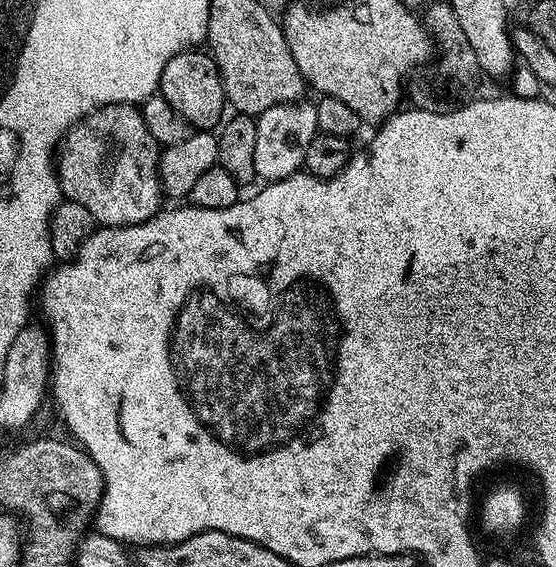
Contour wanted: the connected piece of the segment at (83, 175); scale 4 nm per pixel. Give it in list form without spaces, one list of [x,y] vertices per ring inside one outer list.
[[[125,103],[122,105],[104,105],[101,109],[96,109],[93,113],[81,119],[76,125],[69,129],[64,140],[58,146],[58,160],[55,162],[56,178],[60,180],[60,192],[65,198],[74,203],[82,203],[82,207],[86,207],[86,211],[90,211],[90,215],[101,226],[115,227],[117,225],[137,225],[143,221],[149,221],[157,213],[161,212],[162,190],[160,187],[160,155],[162,147],[154,139],[154,135],[150,135],[150,131],[144,122],[144,114],[135,104]]]

